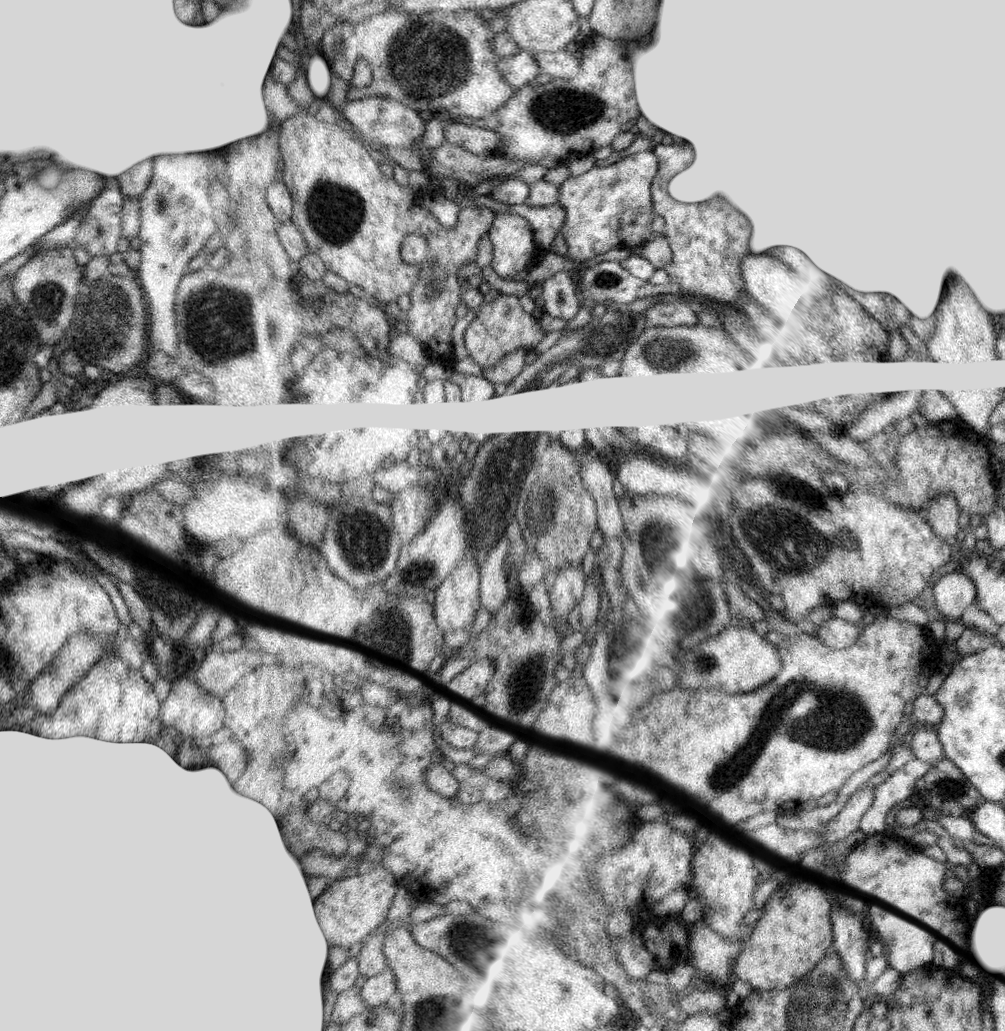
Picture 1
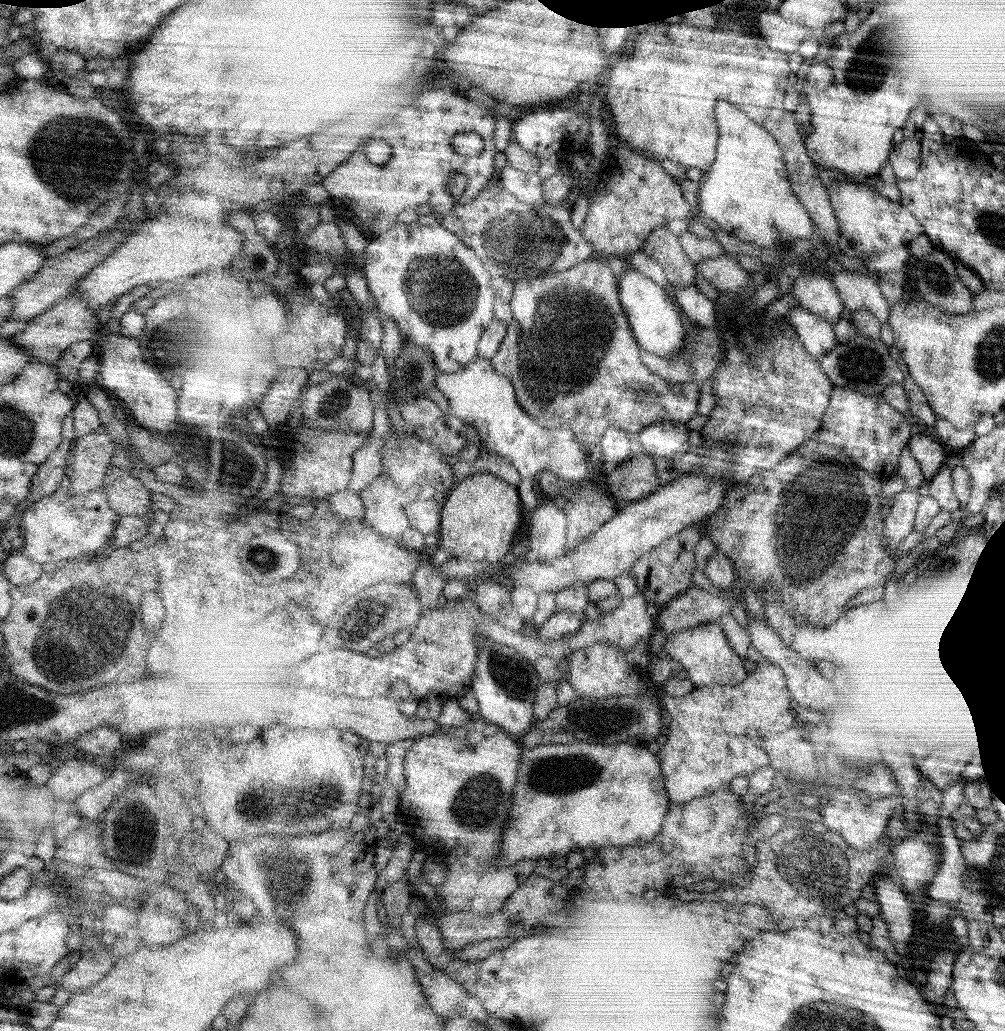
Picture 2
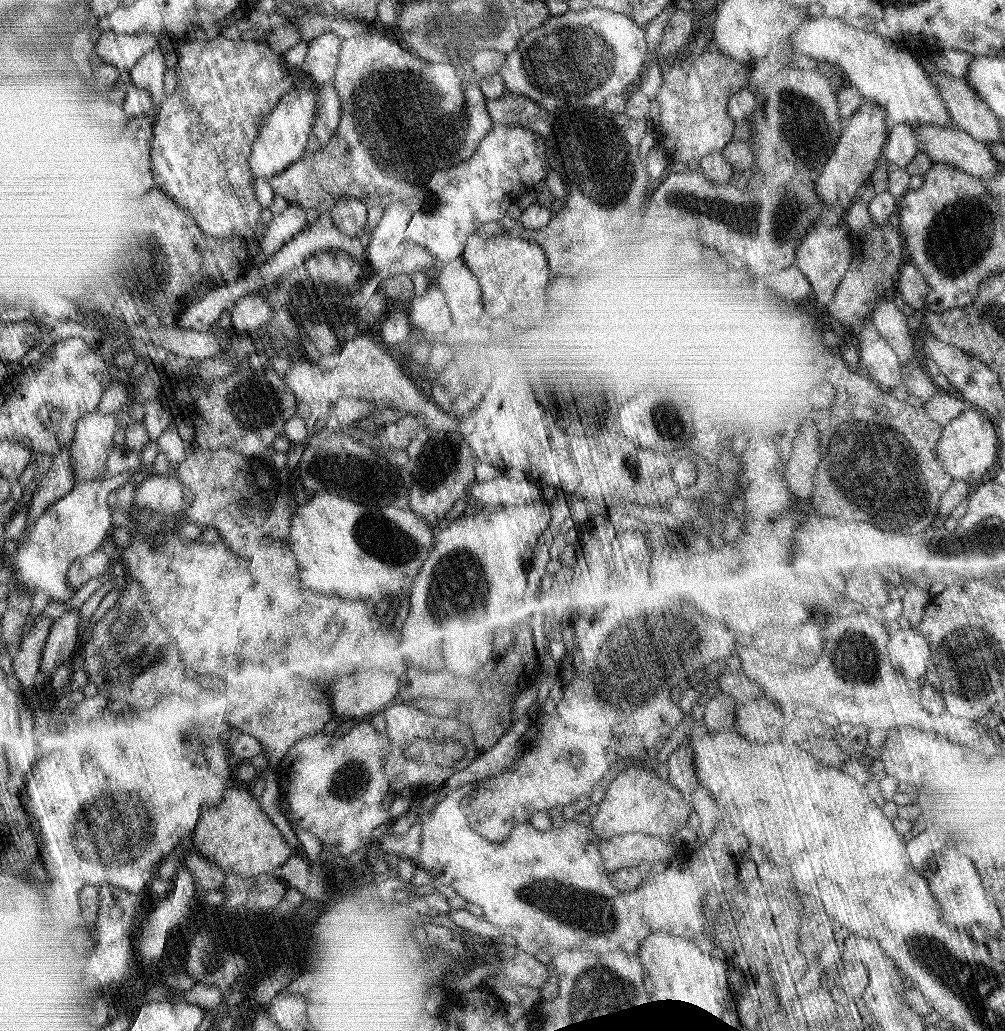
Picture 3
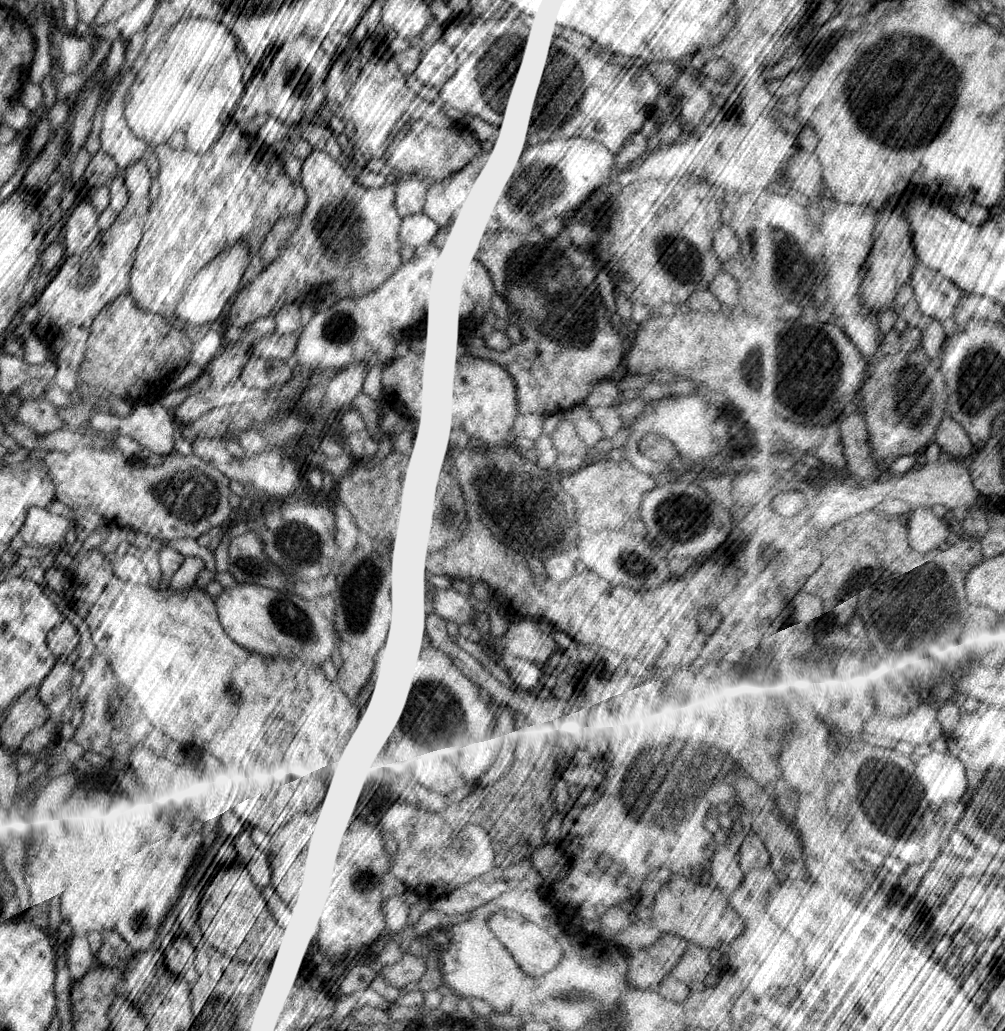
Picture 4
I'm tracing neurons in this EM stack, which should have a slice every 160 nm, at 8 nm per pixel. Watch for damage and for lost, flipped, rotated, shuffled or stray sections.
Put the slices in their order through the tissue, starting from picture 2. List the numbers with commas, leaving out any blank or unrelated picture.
2, 3, 4, 1

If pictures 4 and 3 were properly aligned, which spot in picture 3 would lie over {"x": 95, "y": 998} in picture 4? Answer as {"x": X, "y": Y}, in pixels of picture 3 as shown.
{"x": 81, "y": 945}

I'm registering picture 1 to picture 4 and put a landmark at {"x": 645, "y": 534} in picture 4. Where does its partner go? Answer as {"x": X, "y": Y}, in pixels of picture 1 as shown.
{"x": 379, "y": 555}

